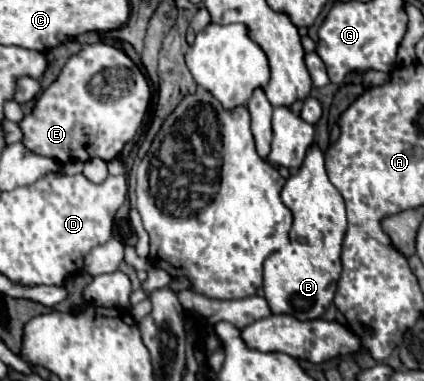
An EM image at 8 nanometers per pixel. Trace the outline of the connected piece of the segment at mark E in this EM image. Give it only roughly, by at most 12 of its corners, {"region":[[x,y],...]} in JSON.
{"region":[[97,42],[19,126],[37,154],[109,162],[150,107],[147,78]]}

